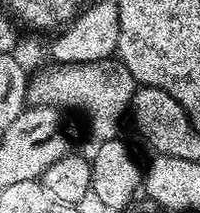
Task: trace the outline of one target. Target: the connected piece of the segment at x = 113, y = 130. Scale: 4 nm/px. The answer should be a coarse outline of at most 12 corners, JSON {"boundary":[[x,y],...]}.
{"boundary":[[120,61],[54,63],[29,80],[39,107],[90,118],[119,134],[134,78]]}

